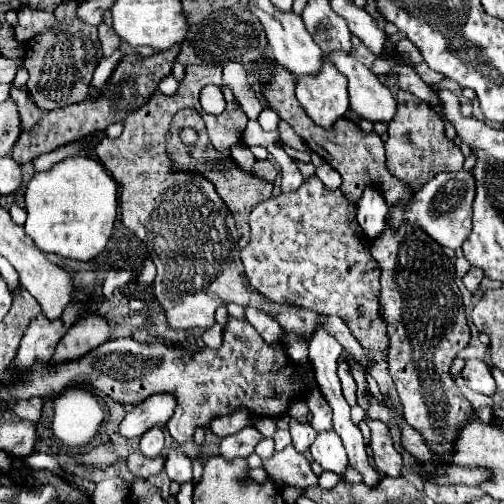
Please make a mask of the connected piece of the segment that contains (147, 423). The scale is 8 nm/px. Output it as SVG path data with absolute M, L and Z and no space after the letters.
M157 393L147 397L145 401L137 403L133 411L125 415L119 425L123 437L141 437L147 429L155 425L165 425L175 411L175 395L171 393Z

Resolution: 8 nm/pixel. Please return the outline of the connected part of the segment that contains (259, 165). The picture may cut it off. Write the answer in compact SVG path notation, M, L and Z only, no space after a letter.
M257 161L257 163L253 165L253 175L261 177L261 179L265 179L265 181L275 181L277 169L275 169L275 165L273 165L271 161Z

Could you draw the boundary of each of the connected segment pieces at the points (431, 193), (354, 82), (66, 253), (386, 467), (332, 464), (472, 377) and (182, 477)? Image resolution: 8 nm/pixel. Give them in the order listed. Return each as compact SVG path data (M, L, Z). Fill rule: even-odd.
M455 171L455 173L439 173L435 179L425 183L411 199L411 203L401 209L395 207L389 215L389 225L399 227L401 221L409 221L427 235L431 235L439 245L459 249L467 235L471 233L471 215L473 215L473 201L475 201L475 177L471 171Z
M335 51L329 53L327 59L331 59L335 67L349 79L351 111L359 119L367 119L371 123L391 123L391 119L395 119L397 101L393 99L391 91L377 79L377 75L373 75L351 53Z
M67 157L49 171L35 173L29 179L25 189L25 211L25 233L41 251L75 261L89 261L105 249L111 237L117 215L117 183L92 157Z
M367 419L369 427L371 427L371 449L373 449L373 459L375 459L375 467L381 475L387 477L399 477L401 469L403 469L403 459L401 453L395 449L389 427L381 421L371 421Z
M333 429L317 433L315 443L311 445L311 457L327 471L335 471L339 475L345 473L347 453L339 435L335 435Z
M467 359L461 375L463 375L469 389L483 393L483 395L495 393L495 381L491 375L491 367L487 363L477 361L477 359Z
M171 449L165 455L165 471L171 481L177 481L177 483L191 481L191 459L183 451Z

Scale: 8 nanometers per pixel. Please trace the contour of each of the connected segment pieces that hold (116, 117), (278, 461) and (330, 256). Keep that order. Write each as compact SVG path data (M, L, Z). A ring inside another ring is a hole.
M177 43L175 47L169 47L167 51L153 53L151 57L141 57L137 53L125 55L115 67L99 99L89 101L89 103L75 103L65 109L43 113L41 121L31 131L23 131L21 137L17 139L13 147L13 159L17 163L29 163L43 153L51 153L63 145L81 141L87 135L93 135L97 131L105 131L113 123L123 123L123 119L131 111L137 111L137 107L143 107L143 103L147 103L147 99L151 99L151 95L159 89L159 83L171 75L171 67L179 55L179 49L181 45Z
M285 447L283 451L273 453L271 459L263 461L263 469L267 471L267 475L279 483L287 483L288 486L298 488L315 487L319 485L319 477L311 471L311 463L309 459L295 451L295 447Z
M311 175L297 191L271 197L251 211L251 243L241 251L241 259L251 287L255 287L269 301L325 315L339 315L363 349L383 351L389 347L389 339L387 319L383 319L383 313L379 311L379 263L371 257L369 239L359 233L355 211L357 207L347 201L341 189L325 191L321 179Z

